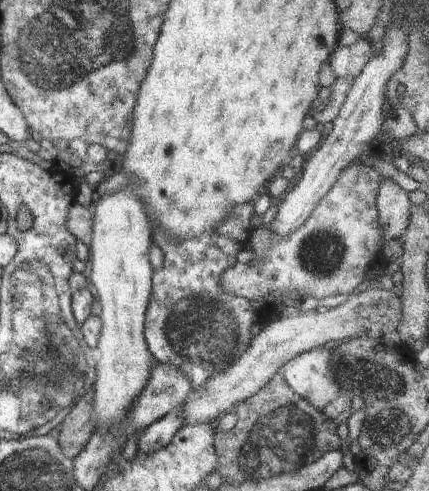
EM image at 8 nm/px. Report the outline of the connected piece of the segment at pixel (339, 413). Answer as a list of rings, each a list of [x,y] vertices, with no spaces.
[[[329,344],[314,347],[312,350],[307,350],[306,353],[290,359],[281,366],[280,371],[283,373],[286,384],[300,398],[304,398],[318,412],[322,412],[328,420],[340,425],[346,423],[352,413],[352,392],[349,389],[342,390],[341,383],[338,382],[336,374],[338,366],[334,364],[334,349],[335,345]]]

